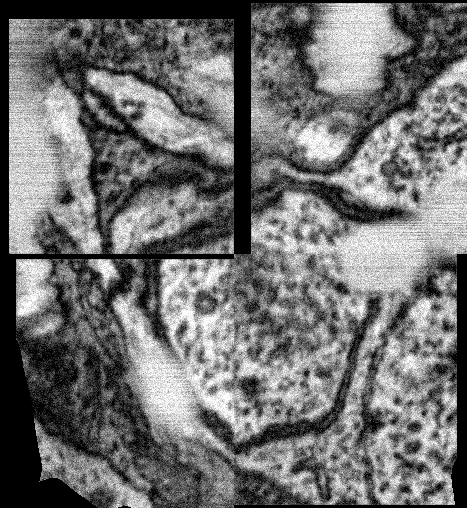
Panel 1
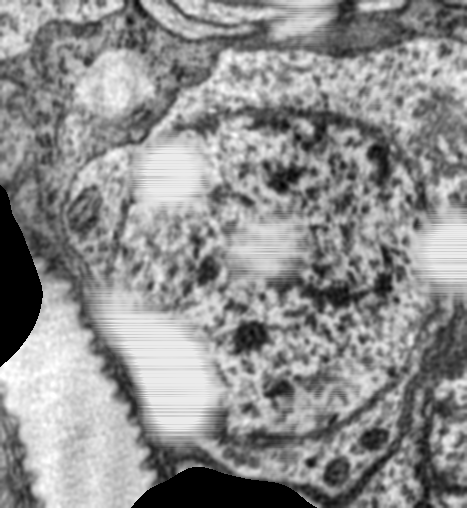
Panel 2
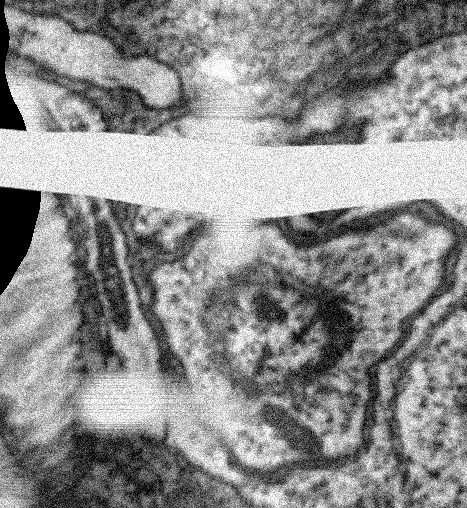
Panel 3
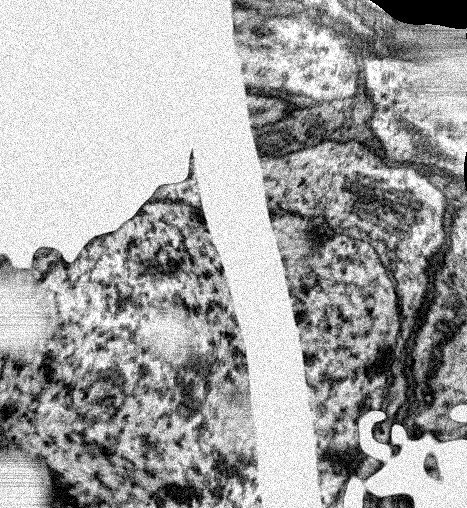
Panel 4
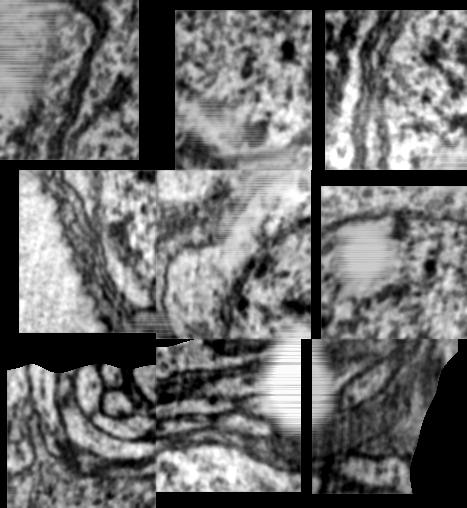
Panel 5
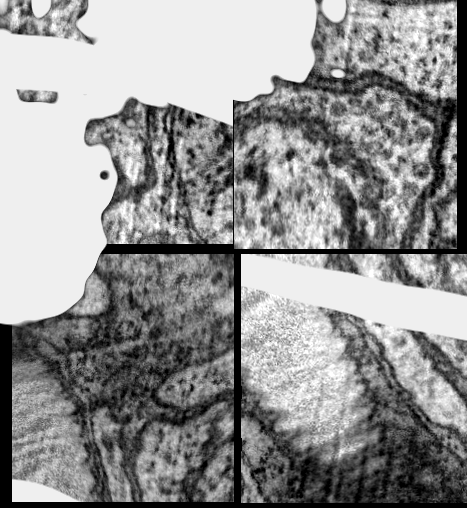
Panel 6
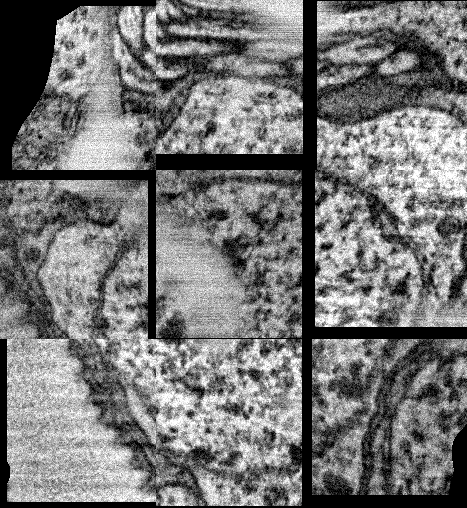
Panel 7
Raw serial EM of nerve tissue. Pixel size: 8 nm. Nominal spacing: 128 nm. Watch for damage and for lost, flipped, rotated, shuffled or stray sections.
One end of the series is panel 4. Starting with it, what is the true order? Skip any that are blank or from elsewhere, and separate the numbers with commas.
4, 2, 7, 5, 6, 3, 1

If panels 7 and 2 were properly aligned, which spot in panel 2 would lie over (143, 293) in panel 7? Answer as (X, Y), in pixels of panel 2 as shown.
(175, 213)

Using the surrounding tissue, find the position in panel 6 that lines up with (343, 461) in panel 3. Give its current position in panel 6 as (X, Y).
(131, 177)

